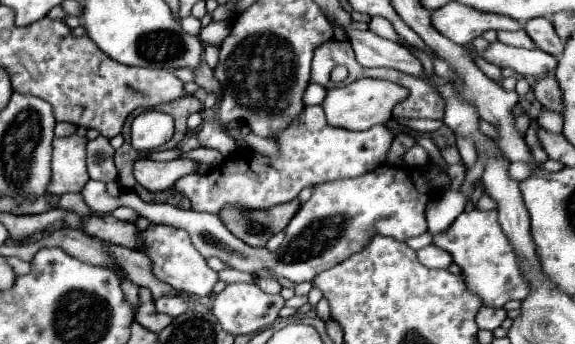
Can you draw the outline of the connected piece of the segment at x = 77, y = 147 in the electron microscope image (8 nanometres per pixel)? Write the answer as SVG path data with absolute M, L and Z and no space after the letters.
M77 134L53 140L51 154L51 180L47 184L49 194L79 192L87 184L89 174L85 166L85 144L87 138Z

